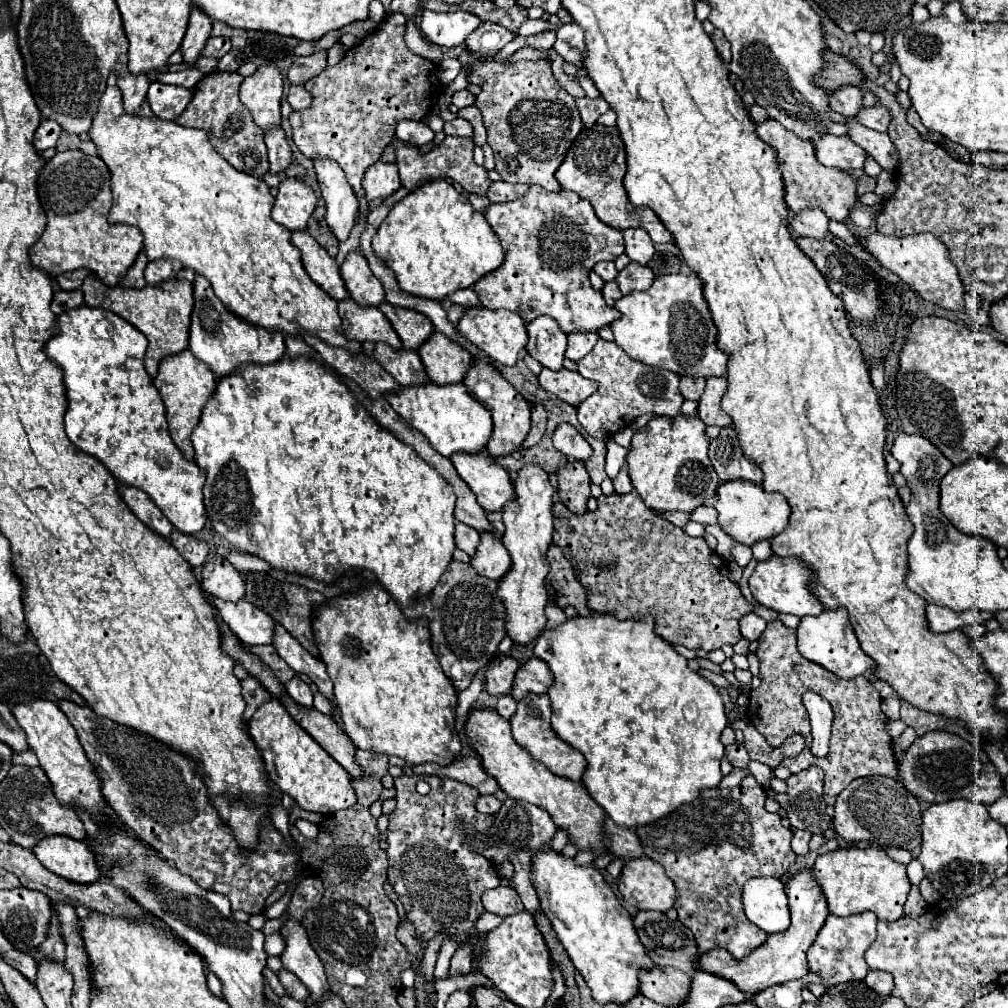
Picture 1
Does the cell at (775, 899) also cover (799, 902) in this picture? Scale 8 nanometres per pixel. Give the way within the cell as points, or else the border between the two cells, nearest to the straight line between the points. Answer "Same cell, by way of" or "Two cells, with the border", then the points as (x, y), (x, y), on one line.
Two cells, with the border (768, 934), (782, 933), (789, 928), (790, 907), (788, 906), (787, 894), (785, 893), (785, 885)

